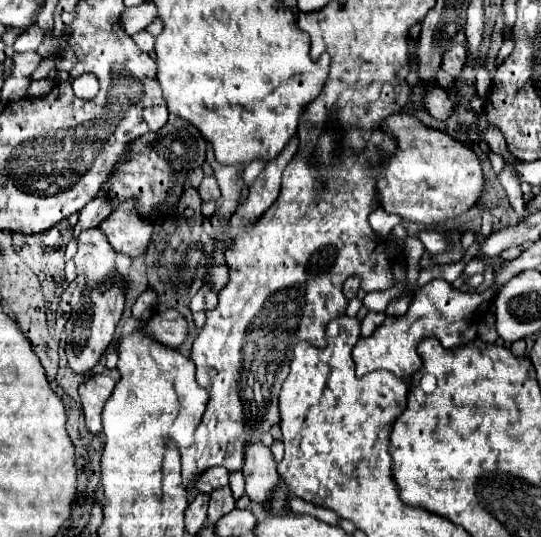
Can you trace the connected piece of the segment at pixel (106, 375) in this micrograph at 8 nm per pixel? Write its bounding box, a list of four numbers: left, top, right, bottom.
[80,370,120,434]

